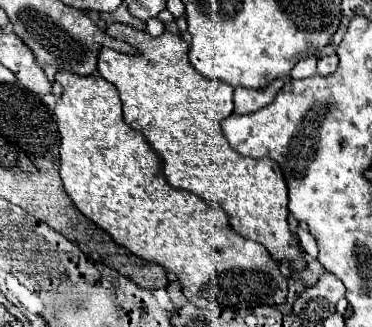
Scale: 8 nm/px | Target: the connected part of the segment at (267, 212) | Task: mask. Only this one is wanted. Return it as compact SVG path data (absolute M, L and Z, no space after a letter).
M116 23L109 26L109 35L138 51L146 51L124 55L104 49L98 57L98 73L116 85L124 105L124 121L144 133L146 141L162 157L168 183L176 189L192 191L208 203L220 203L234 231L262 243L274 263L288 263L294 271L306 269L302 247L286 221L288 191L278 163L236 153L222 133L220 123L234 109L234 87L200 75L188 63L188 43L180 35L162 33L160 37L150 37L144 31Z

